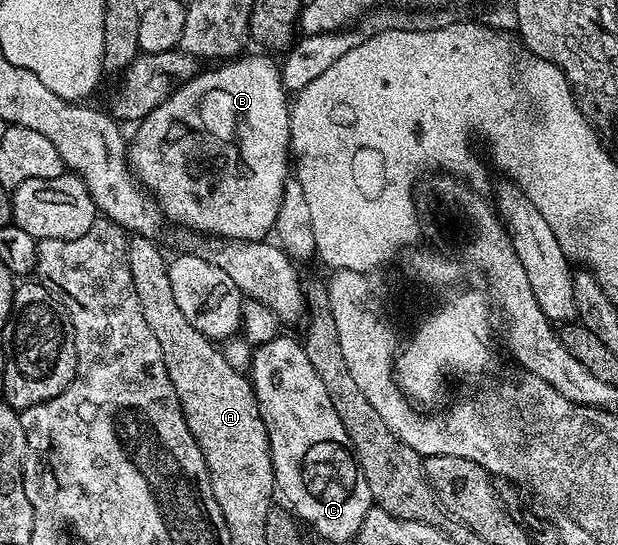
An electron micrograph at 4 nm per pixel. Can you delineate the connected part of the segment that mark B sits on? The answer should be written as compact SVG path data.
M241 56L239 59L229 60L227 63L208 67L208 70L197 72L185 85L178 87L166 103L154 107L150 115L135 126L136 134L130 137L130 164L132 172L141 185L155 197L164 211L164 216L169 222L186 229L195 229L197 233L211 235L216 239L230 241L261 241L269 236L276 228L278 207L282 203L284 184L290 180L290 150L292 136L290 135L290 97L284 88L284 81L280 77L280 65L272 62L268 57Z

